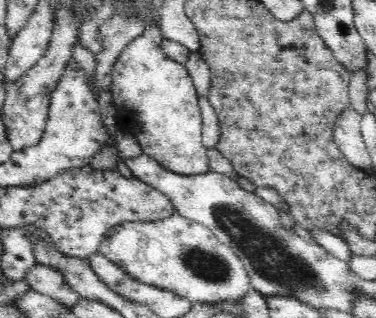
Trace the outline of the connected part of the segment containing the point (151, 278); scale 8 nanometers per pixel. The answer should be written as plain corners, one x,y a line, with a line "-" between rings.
177,212
162,220
126,222
112,227
98,253
134,280
172,291
191,302
240,299
253,288
236,252
223,245
208,227

